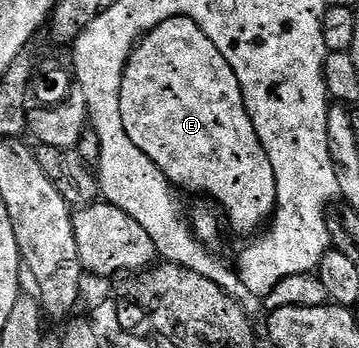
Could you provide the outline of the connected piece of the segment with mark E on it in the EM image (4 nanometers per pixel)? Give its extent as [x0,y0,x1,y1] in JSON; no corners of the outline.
[119,17,277,234]

